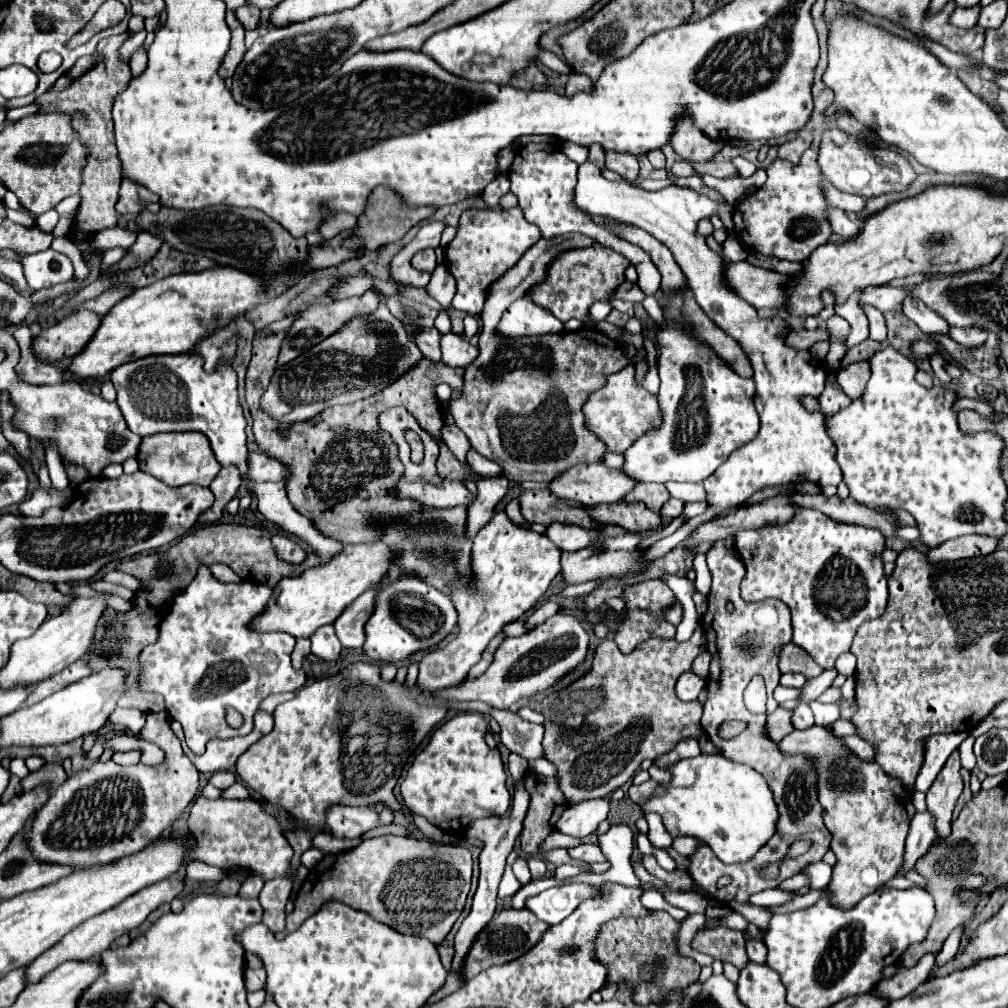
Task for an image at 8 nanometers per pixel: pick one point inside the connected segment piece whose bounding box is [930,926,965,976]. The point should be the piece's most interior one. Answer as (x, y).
(949, 949)

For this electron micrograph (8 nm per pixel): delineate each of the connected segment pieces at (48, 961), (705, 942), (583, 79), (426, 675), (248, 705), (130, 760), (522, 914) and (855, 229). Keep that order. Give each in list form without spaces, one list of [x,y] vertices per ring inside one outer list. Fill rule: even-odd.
[[[167,878],[161,880],[159,884],[151,884],[151,888],[143,888],[139,890],[135,896],[129,896],[127,900],[123,900],[123,904],[119,904],[119,908],[111,908],[99,916],[93,916],[91,920],[85,920],[83,924],[79,924],[79,928],[75,928],[75,932],[69,932],[67,936],[63,936],[63,940],[55,946],[51,946],[47,952],[43,952],[43,956],[39,956],[31,966],[27,966],[25,970],[25,984],[37,984],[39,980],[43,980],[49,972],[53,972],[59,964],[67,962],[67,960],[93,960],[95,956],[99,956],[103,950],[107,950],[115,938],[119,938],[121,934],[129,932],[131,928],[137,928],[151,910],[155,910],[157,906],[171,902],[173,898],[177,898],[183,890],[183,882],[177,878]]]
[[[731,928],[701,930],[693,938],[693,948],[721,962],[729,962],[739,970],[743,970],[743,966],[749,964],[747,950],[745,950],[745,936],[741,930],[731,930]]]
[[[569,74],[569,82],[567,82],[567,94],[575,96],[575,92],[587,92],[587,88],[591,88],[591,80],[583,74]]]
[[[497,510],[475,536],[471,558],[475,582],[471,586],[451,586],[451,600],[459,612],[459,634],[445,648],[425,654],[419,662],[417,684],[423,692],[439,692],[443,688],[453,688],[459,680],[465,680],[469,668],[481,660],[487,644],[503,630],[505,624],[515,622],[533,608],[561,570],[561,550],[543,534],[515,524],[503,510]]]
[[[203,564],[203,566],[199,566],[199,572],[195,574],[195,580],[191,580],[191,584],[173,600],[173,606],[171,606],[167,618],[163,620],[163,624],[161,624],[161,628],[159,628],[159,638],[157,638],[157,642],[155,642],[155,644],[149,644],[149,646],[141,652],[141,656],[139,656],[139,680],[137,680],[137,682],[139,682],[139,690],[143,690],[143,692],[155,692],[155,694],[161,694],[161,696],[165,698],[169,716],[171,716],[173,720],[181,722],[183,732],[185,732],[185,742],[187,742],[187,746],[189,746],[195,754],[197,754],[197,752],[203,752],[205,744],[207,744],[209,740],[213,740],[213,738],[233,738],[233,736],[249,734],[251,728],[253,728],[253,714],[257,712],[259,704],[261,704],[269,694],[273,694],[273,692],[295,692],[295,690],[303,688],[305,682],[307,682],[305,672],[303,672],[303,670],[293,670],[293,666],[291,666],[291,658],[289,658],[289,656],[291,656],[291,652],[293,652],[295,638],[291,638],[289,634],[283,634],[283,632],[257,634],[257,632],[247,630],[247,620],[253,620],[253,618],[267,606],[267,602],[269,602],[271,596],[273,596],[273,590],[271,590],[269,586],[265,586],[265,584],[251,584],[251,582],[247,582],[247,580],[245,580],[245,582],[239,582],[239,584],[221,582],[221,580],[217,580],[217,578],[213,576],[213,572],[209,570],[209,566]],[[227,706],[235,708],[235,710],[243,716],[245,722],[243,722],[241,728],[231,728],[231,726],[227,724],[227,720],[225,720],[225,710],[227,710]]]
[[[132,750],[127,752],[115,752],[111,759],[120,765],[130,765],[140,762],[143,751]]]
[[[527,908],[523,910],[503,910],[499,912],[489,924],[487,928],[477,936],[471,952],[467,954],[467,960],[465,960],[465,976],[467,980],[471,980],[473,976],[477,976],[479,972],[487,970],[489,966],[493,964],[505,964],[505,962],[511,962],[519,956],[523,956],[523,952],[527,952],[527,948],[533,948],[543,932],[547,932],[547,924],[543,924],[533,912],[527,912]]]
[[[831,208],[829,210],[829,220],[833,224],[835,234],[839,234],[843,240],[851,240],[851,238],[855,238],[859,234],[861,224],[849,220],[847,214],[843,210],[839,210],[839,208]]]

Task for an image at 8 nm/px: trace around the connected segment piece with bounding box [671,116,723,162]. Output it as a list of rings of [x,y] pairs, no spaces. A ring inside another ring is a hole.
[[[679,116],[679,124],[675,126],[675,132],[671,136],[671,146],[685,160],[701,162],[709,160],[715,152],[719,152],[723,148],[723,142],[715,142],[703,136],[703,132],[699,132],[699,128],[691,124],[691,120]]]

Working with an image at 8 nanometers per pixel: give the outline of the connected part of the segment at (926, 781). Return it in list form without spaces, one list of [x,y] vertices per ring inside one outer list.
[[[953,732],[953,734],[933,734],[923,742],[923,768],[917,776],[917,788],[927,792],[933,784],[935,776],[943,768],[945,760],[957,746],[969,736],[969,732]]]

